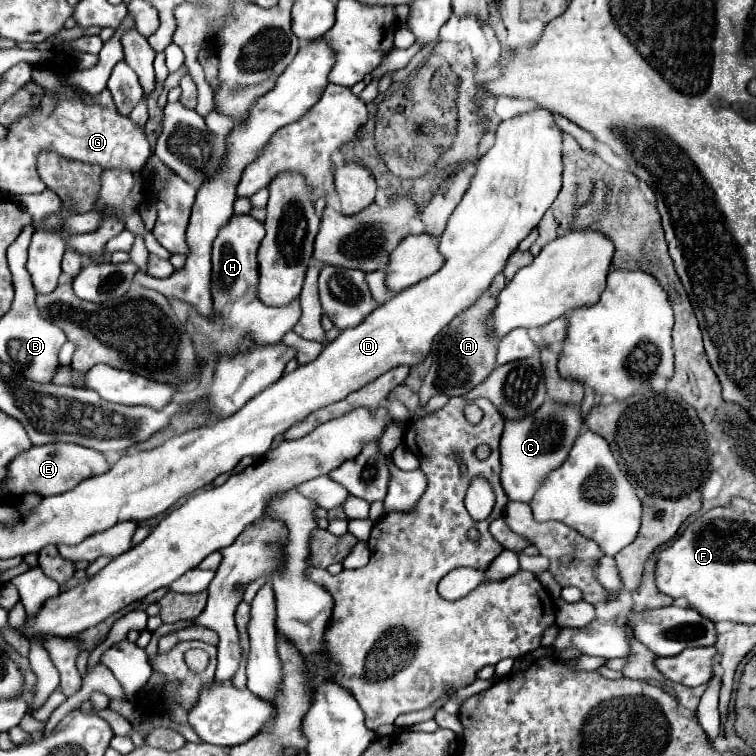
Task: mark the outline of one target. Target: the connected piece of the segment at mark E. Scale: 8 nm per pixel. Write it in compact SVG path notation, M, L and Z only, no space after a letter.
M48 443L40 447L32 447L18 455L8 467L8 483L4 485L4 493L16 491L20 493L38 493L38 495L54 495L58 491L72 489L76 483L90 479L94 475L102 475L110 469L110 463L100 451L92 451L88 447L78 447L76 443Z

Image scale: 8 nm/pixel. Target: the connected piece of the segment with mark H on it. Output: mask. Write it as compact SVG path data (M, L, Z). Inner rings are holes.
M232 215L230 221L218 231L212 245L212 297L216 319L200 319L192 311L190 323L194 325L194 343L202 363L214 361L218 353L240 353L238 339L246 333L252 335L254 345L278 343L300 319L300 301L294 299L284 307L268 307L256 299L258 263L256 249L264 237L264 223L252 215Z

